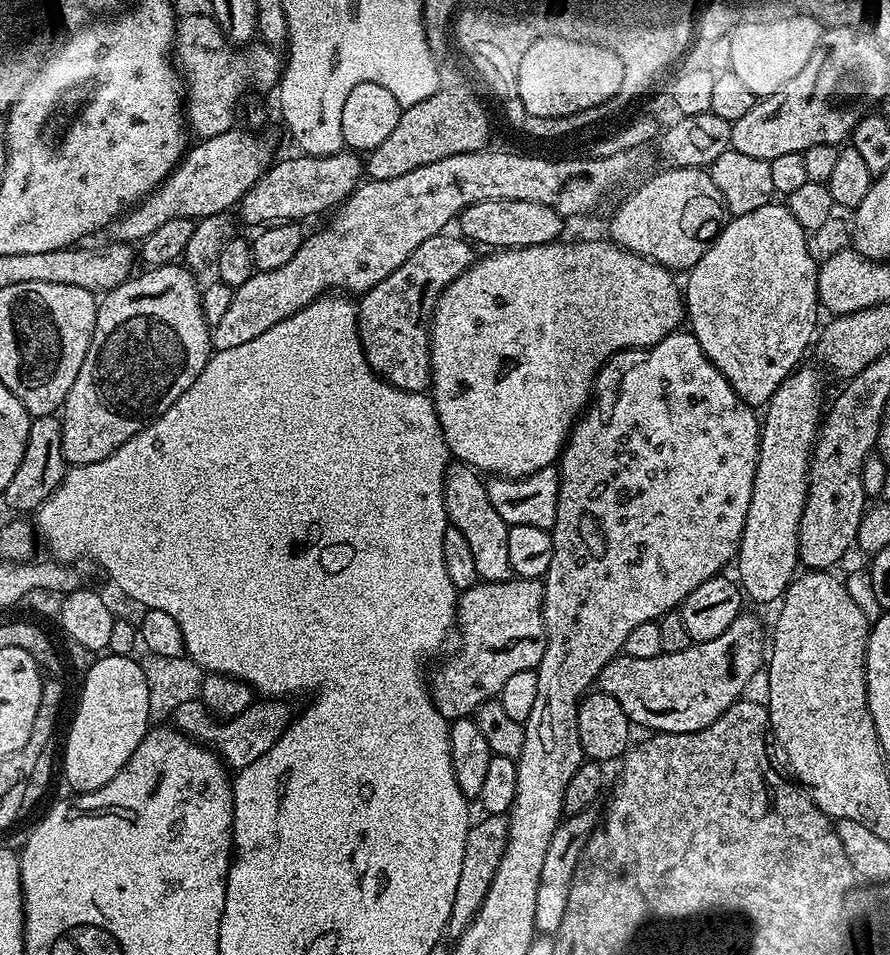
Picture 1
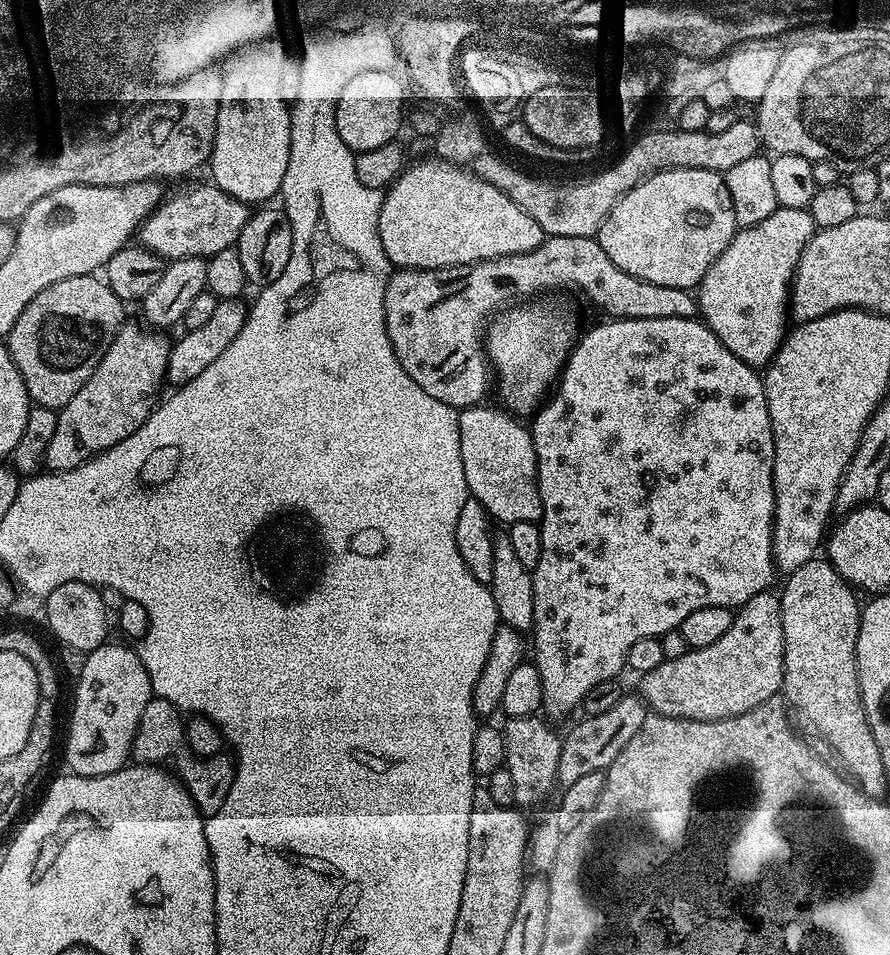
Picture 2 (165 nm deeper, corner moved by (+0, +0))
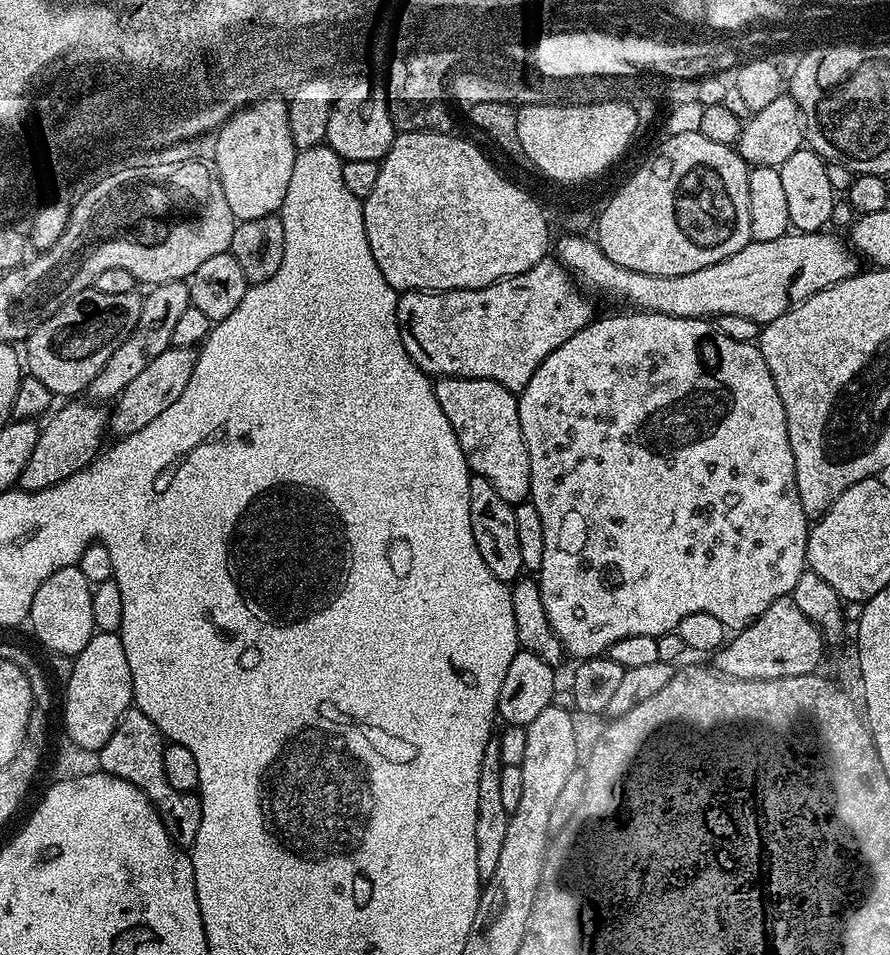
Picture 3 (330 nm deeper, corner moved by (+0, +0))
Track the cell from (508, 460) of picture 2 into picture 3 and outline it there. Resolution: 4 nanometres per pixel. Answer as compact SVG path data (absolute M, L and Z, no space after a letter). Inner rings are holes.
M457 376L437 379L434 391L436 404L442 406L444 418L454 426L454 434L458 434L458 446L462 446L462 454L466 454L469 473L486 478L500 497L506 498L506 502L513 506L525 503L530 496L530 458L520 429L517 393L493 380L460 380Z

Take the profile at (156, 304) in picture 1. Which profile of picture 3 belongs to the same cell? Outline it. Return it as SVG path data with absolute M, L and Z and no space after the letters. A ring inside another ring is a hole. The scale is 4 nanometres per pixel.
M80 398L73 399L65 403L68 404L65 408L57 407L47 417L48 425L45 423L41 427L38 446L34 446L34 454L26 470L22 470L20 475L19 487L23 491L37 492L50 486L58 486L58 482L78 474L96 459L102 448L100 443L104 440L104 432L106 436L106 429L110 424L110 416L107 411L104 413L100 409L103 407L99 403L83 404L82 401Z

